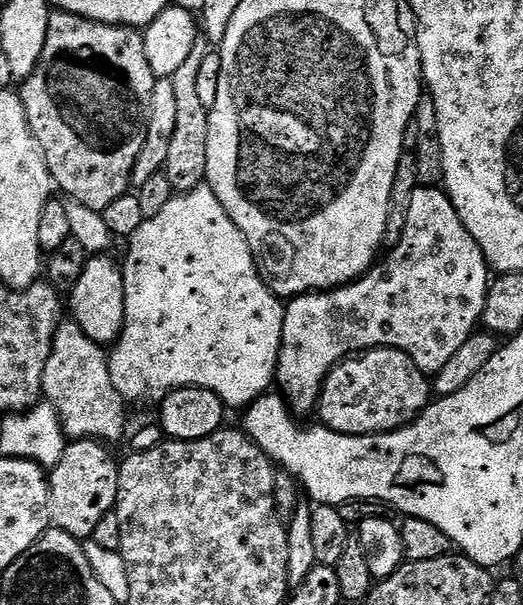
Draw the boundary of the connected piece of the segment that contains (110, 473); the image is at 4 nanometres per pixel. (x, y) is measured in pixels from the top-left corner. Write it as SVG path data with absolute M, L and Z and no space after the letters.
M73 440L65 447L58 466L50 470L48 478L48 509L52 512L52 524L61 528L66 534L76 537L83 542L89 539L102 522L107 512L113 511L118 498L118 486L120 485L120 464L110 453L105 445L98 440Z

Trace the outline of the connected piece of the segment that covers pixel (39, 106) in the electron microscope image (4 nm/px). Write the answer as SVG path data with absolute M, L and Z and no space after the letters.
M56 10L52 12L52 17L48 23L46 46L42 50L42 58L38 62L34 74L30 74L30 78L23 81L21 88L24 89L19 89L18 92L20 99L24 101L28 109L28 127L31 128L34 139L39 142L40 149L44 151L44 161L52 175L53 185L59 191L61 188L68 195L67 199L69 201L86 206L98 213L103 213L104 208L110 206L110 202L114 202L114 198L122 198L129 191L130 174L134 170L134 162L138 162L138 154L142 151L146 142L148 113L152 97L158 87L158 80L157 77L149 73L147 67L132 68L132 63L141 59L143 51L144 38L137 29L125 28L114 24L99 24L96 20L87 20L69 12Z

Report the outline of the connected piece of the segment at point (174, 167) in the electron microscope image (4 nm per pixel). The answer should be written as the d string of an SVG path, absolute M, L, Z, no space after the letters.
M196 39L194 50L190 50L190 55L186 57L186 63L170 78L174 90L174 102L178 104L178 118L174 118L174 138L170 138L170 155L166 158L164 173L170 178L173 189L177 193L194 190L206 180L206 142L208 141L210 109L202 104L202 99L198 96L197 79L202 60L209 52L210 45L207 39Z

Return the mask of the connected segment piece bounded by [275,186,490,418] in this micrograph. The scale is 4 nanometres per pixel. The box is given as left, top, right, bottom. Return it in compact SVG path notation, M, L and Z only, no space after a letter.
M418 186L414 189L401 241L388 253L388 257L385 255L351 284L343 284L330 292L307 292L287 301L275 383L279 395L297 417L303 418L307 412L317 411L324 379L341 360L368 352L371 348L396 348L405 352L425 374L435 374L454 358L454 353L483 321L490 265L470 230L466 230L462 218L458 218L458 210L443 187Z

